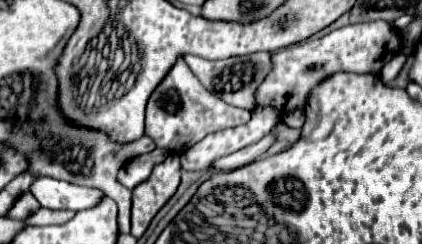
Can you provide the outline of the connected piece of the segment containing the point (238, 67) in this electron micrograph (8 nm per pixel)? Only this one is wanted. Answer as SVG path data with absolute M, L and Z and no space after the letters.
M260 51L244 57L230 57L224 61L208 61L196 55L184 55L184 61L208 91L218 95L228 105L234 105L246 111L256 109L256 89L272 69L272 55L268 51Z

